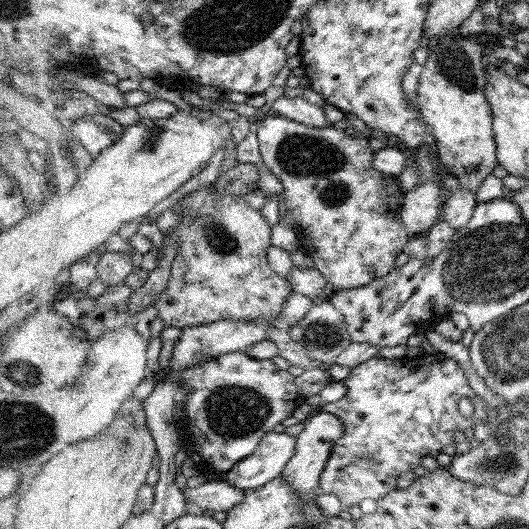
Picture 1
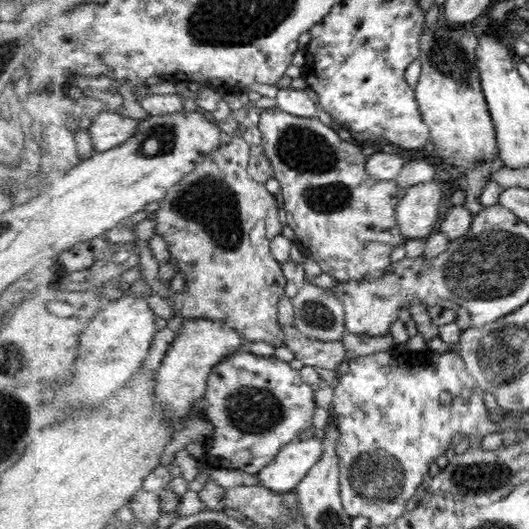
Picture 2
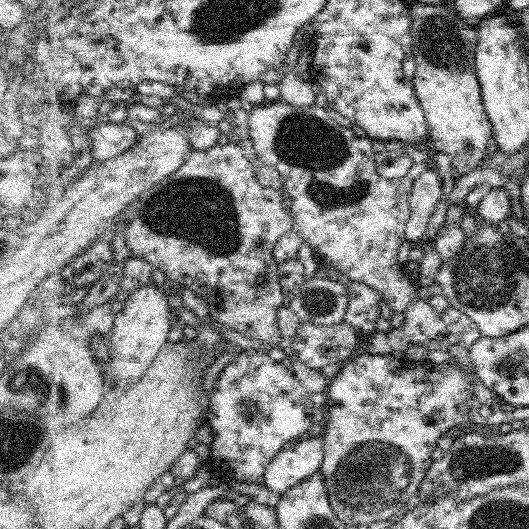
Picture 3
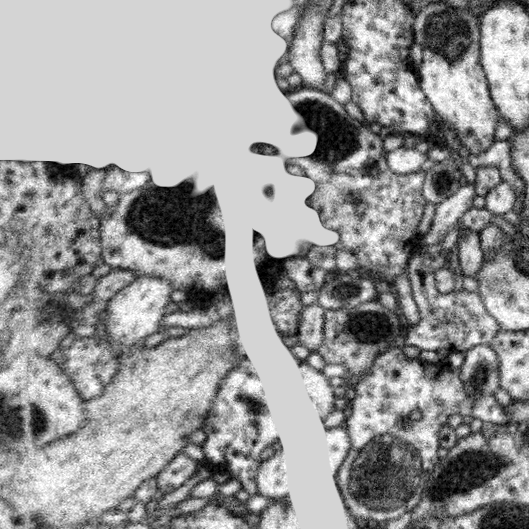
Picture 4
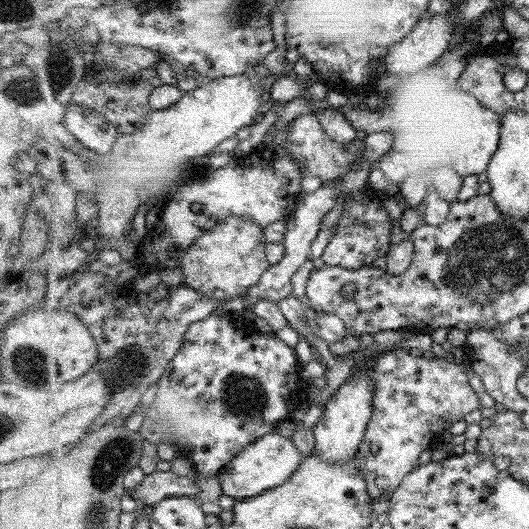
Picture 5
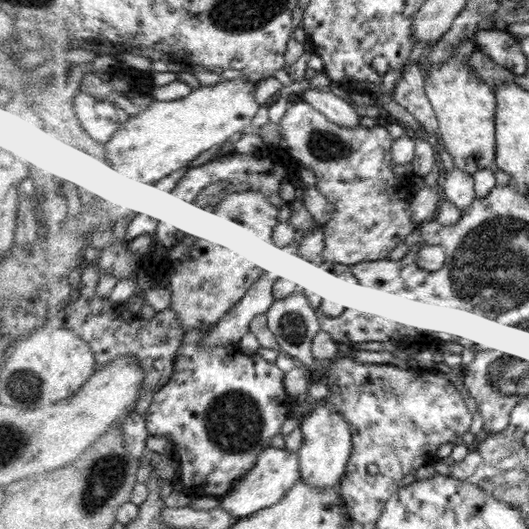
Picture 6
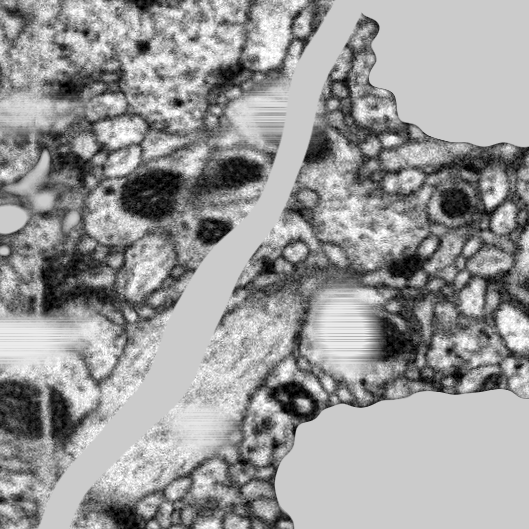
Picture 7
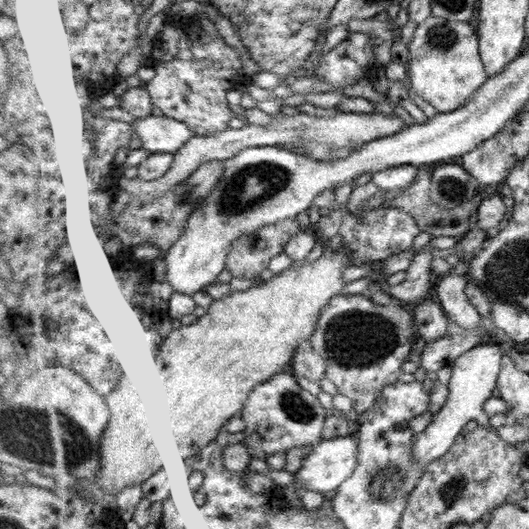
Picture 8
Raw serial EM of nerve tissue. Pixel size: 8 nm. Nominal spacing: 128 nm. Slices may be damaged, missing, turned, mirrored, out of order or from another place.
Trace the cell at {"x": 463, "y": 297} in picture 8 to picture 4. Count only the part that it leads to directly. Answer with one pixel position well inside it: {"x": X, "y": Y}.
{"x": 471, "y": 257}

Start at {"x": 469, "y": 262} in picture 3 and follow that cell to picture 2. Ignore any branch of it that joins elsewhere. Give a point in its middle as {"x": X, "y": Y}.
{"x": 496, "y": 267}

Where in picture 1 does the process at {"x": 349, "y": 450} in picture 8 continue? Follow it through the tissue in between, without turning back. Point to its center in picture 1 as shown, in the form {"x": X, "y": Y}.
{"x": 269, "y": 461}

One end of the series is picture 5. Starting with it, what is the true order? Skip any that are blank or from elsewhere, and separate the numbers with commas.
5, 6, 1, 2, 3, 4, 7, 8

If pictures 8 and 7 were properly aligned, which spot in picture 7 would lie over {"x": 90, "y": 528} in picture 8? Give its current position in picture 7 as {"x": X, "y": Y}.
{"x": 102, "y": 524}

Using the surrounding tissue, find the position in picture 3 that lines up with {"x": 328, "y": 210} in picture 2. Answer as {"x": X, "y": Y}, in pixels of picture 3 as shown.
{"x": 345, "y": 208}

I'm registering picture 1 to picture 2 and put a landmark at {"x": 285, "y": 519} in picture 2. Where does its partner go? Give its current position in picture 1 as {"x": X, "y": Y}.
{"x": 261, "y": 515}

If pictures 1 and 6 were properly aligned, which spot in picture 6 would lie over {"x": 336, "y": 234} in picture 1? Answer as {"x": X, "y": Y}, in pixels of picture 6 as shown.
{"x": 350, "y": 217}

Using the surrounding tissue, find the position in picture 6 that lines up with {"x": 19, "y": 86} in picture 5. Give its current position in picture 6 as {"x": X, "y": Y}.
{"x": 35, "y": 72}

